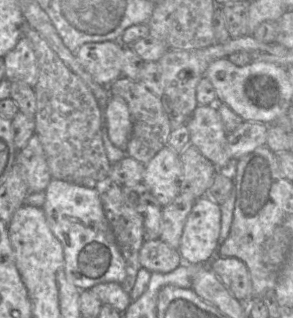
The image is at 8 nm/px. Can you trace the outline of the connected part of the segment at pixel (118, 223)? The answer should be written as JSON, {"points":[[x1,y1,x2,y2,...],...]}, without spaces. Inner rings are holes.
{"points":[[111,177,99,181,95,189,99,193,105,216,126,263,126,278,121,286,129,294,135,283,136,273,142,268,139,251,145,242,143,217,127,207,122,186]]}

